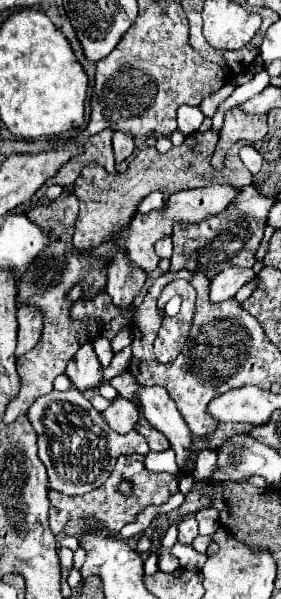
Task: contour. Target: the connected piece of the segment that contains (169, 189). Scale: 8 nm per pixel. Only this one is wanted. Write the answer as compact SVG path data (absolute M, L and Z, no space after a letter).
M208 129L200 133L200 143L192 135L186 137L186 141L180 147L172 147L168 153L158 153L156 147L142 149L132 161L128 171L118 175L108 175L104 167L98 163L88 163L80 177L76 179L76 197L80 201L80 213L76 219L76 231L74 231L74 245L80 251L92 251L108 241L112 241L128 223L132 213L136 211L136 205L140 199L150 195L152 191L162 193L178 193L180 189L196 189L204 185L214 183L232 183L238 187L252 185L252 175L246 171L246 165L240 161L240 157L230 155L226 159L224 171L212 171L210 157L218 143L218 131Z

